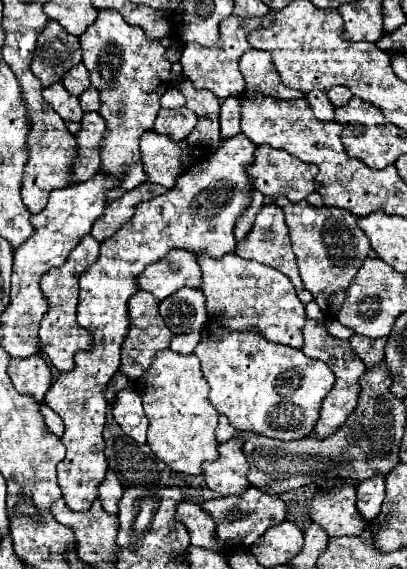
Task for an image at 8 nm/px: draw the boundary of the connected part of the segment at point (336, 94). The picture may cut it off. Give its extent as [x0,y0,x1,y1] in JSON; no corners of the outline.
[327,87,353,107]

